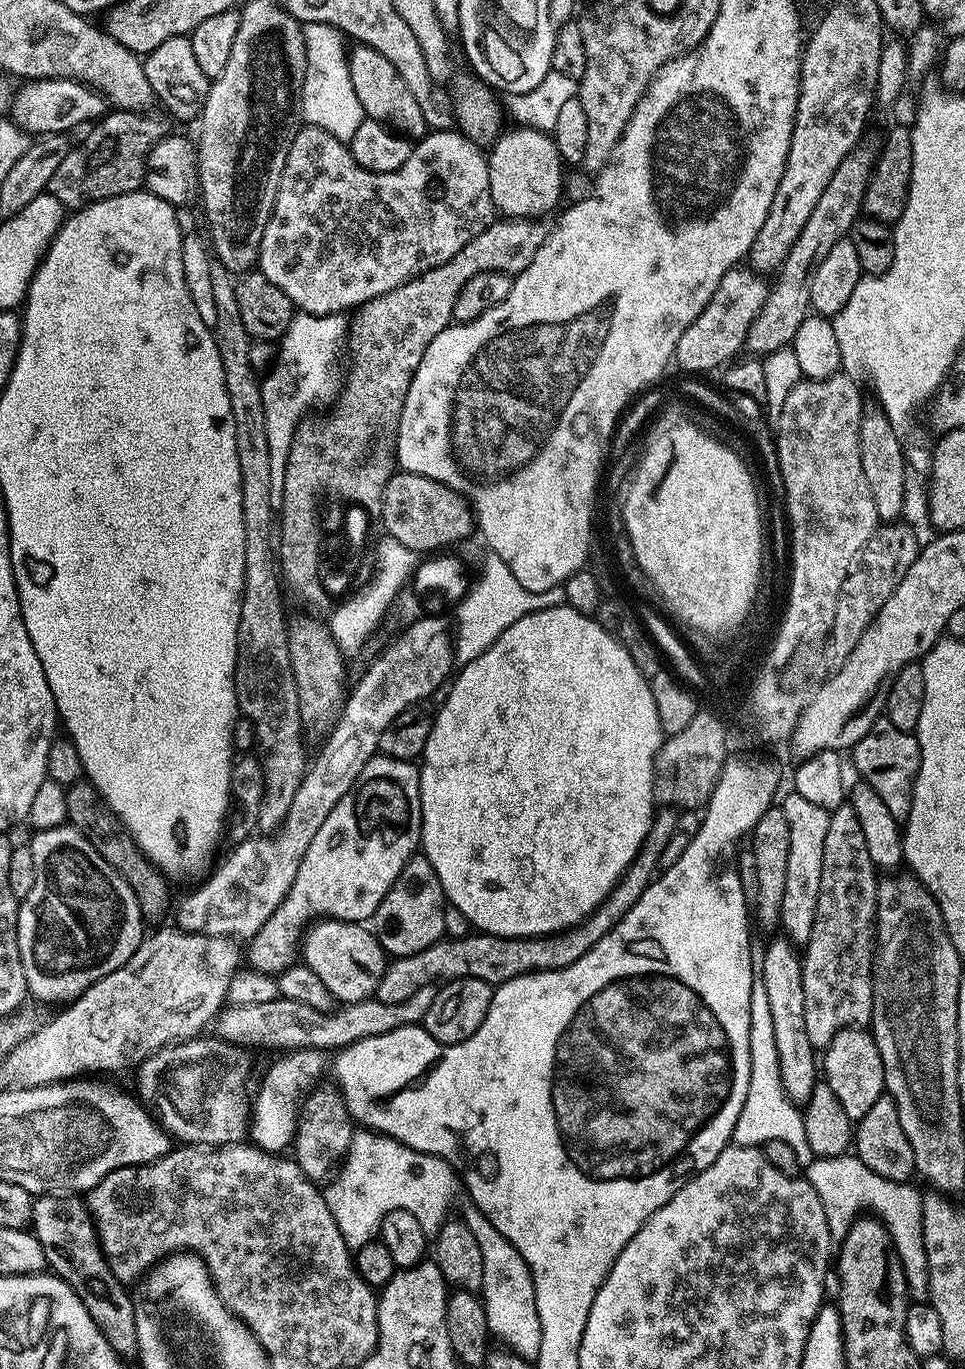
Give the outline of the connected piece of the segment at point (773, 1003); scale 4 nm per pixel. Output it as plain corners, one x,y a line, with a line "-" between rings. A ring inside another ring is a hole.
779,938
764,954
764,961
759,961
758,971
766,982
766,998
770,1002
770,1019
774,1022
774,1046
777,1047
777,1060
780,1067
784,1095
796,1106
804,1106
808,1103
814,1086
818,1082
818,1056
810,1042
810,1034
806,1034
806,1002
804,1001
804,973
802,962
797,951
787,939

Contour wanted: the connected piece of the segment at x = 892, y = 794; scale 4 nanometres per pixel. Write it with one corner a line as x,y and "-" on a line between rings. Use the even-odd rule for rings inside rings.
886,718
875,720
872,728
850,749
851,763
860,772
866,783
882,798
882,806
898,822
907,820
912,805
912,791
916,785
916,775
920,769
920,744
911,732
898,730
894,722

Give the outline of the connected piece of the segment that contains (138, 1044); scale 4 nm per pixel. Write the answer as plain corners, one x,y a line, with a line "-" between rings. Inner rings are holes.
179,926
168,927
161,927
153,931
156,932
153,936
151,933
141,940
136,953
121,968
91,984
81,996
61,1007
57,1011
61,1012
53,1020
46,1021
42,1028
27,1033
32,1042
46,1042
32,1044
36,1060
44,1062
44,1085
80,1078
85,1074
116,1072
127,1064
147,1061
152,1053
169,1042
195,1037
204,1021
211,1021
225,1005
238,976
236,967
242,964
242,952
232,952
232,938
211,936
207,932
188,932

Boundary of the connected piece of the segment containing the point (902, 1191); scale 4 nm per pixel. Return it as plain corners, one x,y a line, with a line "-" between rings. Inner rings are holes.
855,1154
813,1159
812,1163
807,1165
806,1179
814,1186
822,1202
822,1210
826,1210
826,1226
833,1241
843,1242
857,1217
871,1214
884,1225
888,1237
892,1240
893,1249
904,1267
904,1281
908,1284
909,1293
916,1298
927,1297
928,1263
922,1234
922,1196
919,1191
916,1193
911,1188
911,1183
887,1180
874,1174
874,1170
867,1168

